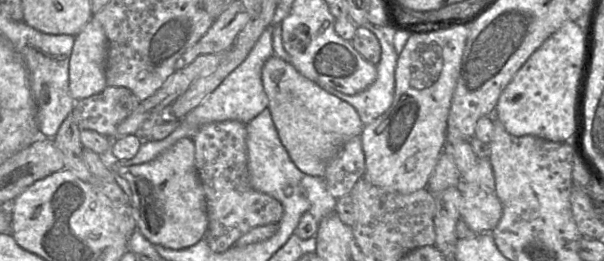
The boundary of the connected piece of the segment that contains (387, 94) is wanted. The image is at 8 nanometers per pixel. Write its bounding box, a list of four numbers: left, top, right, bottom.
[319,26,399,125]

